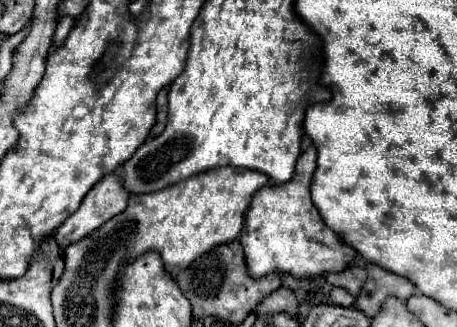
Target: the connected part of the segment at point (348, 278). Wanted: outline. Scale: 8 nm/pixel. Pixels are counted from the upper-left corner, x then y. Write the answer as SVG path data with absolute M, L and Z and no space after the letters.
M353 267L353 269L345 269L341 273L329 273L325 277L333 287L341 287L341 289L347 289L353 297L359 295L359 291L363 289L363 283L367 279L367 271L365 269L359 269L359 267Z

